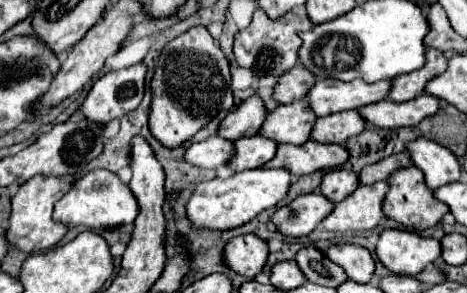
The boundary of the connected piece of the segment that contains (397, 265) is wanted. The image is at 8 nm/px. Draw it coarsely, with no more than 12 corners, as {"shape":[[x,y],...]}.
{"shape":[[384,229],[376,255],[396,275],[418,275],[442,255],[434,237]]}

